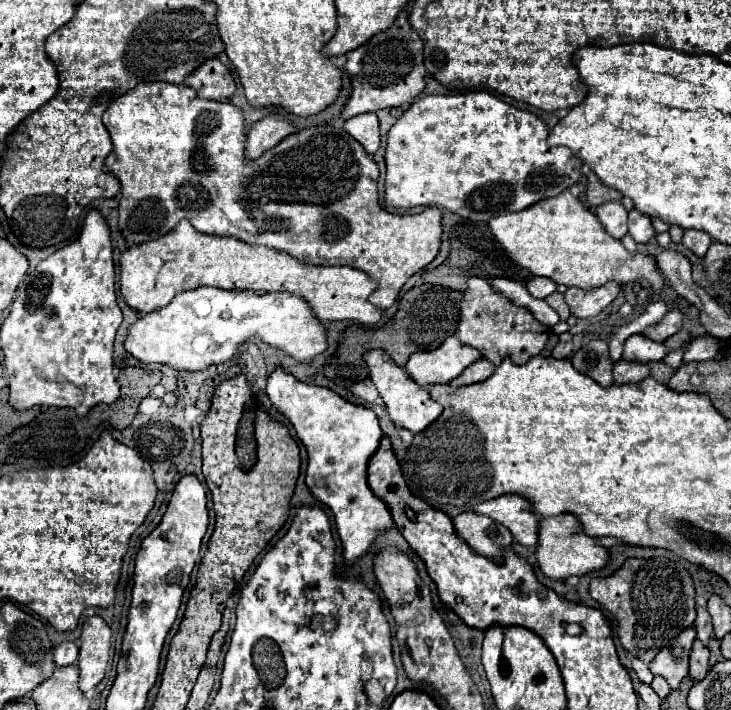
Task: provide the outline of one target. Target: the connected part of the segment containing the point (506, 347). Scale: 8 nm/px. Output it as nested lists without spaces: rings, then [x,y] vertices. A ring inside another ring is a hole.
[[[470,277],[468,289],[462,299],[462,307],[460,307],[456,337],[464,345],[472,345],[474,349],[478,349],[480,355],[494,365],[500,365],[504,357],[508,357],[516,365],[524,365],[544,349],[548,341],[548,327],[538,323],[526,307],[514,305],[512,301],[502,297],[498,291],[494,291],[486,283],[486,279]]]

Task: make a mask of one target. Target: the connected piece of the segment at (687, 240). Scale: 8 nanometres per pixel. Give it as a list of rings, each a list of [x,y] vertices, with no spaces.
[[[684,231],[684,237],[682,237],[682,245],[688,247],[694,255],[698,257],[704,257],[704,253],[708,251],[712,243],[712,237],[708,237],[708,233],[704,231]]]

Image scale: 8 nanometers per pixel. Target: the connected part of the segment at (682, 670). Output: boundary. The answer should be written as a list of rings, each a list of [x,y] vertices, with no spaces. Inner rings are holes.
[[[688,627],[680,633],[680,637],[672,639],[664,649],[660,649],[660,653],[650,661],[650,671],[664,677],[672,689],[678,689],[680,681],[688,675],[688,655],[694,639],[696,631],[694,627]]]

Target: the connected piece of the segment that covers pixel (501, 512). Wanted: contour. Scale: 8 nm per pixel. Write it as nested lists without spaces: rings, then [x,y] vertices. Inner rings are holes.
[[[508,493],[476,505],[474,511],[504,525],[522,547],[534,547],[538,543],[538,517],[530,511],[524,497]]]

